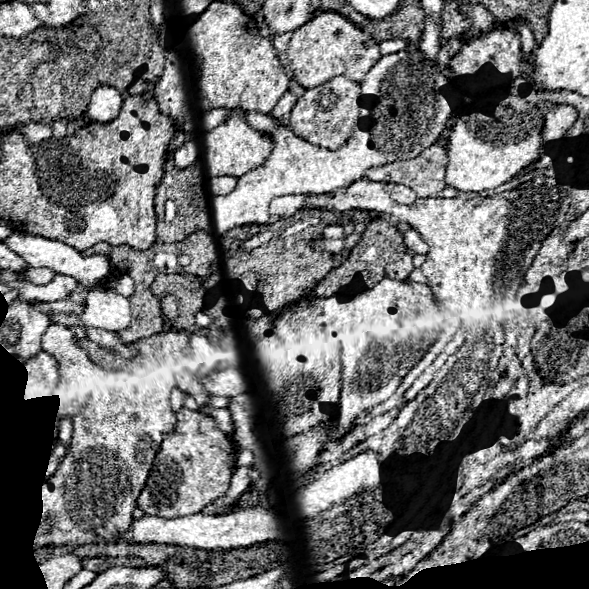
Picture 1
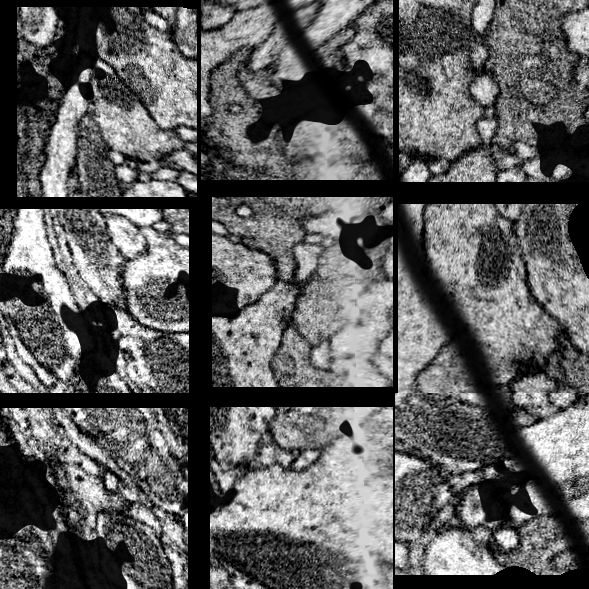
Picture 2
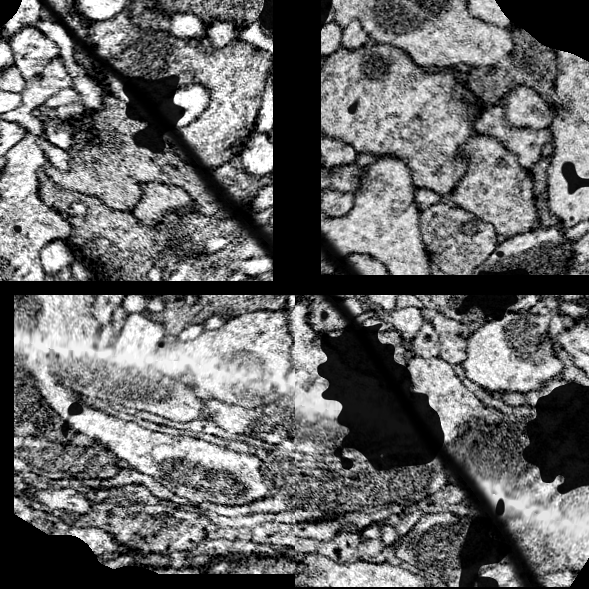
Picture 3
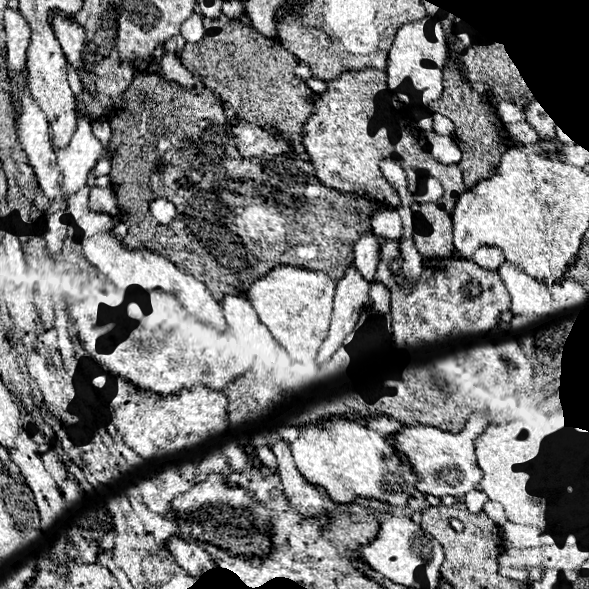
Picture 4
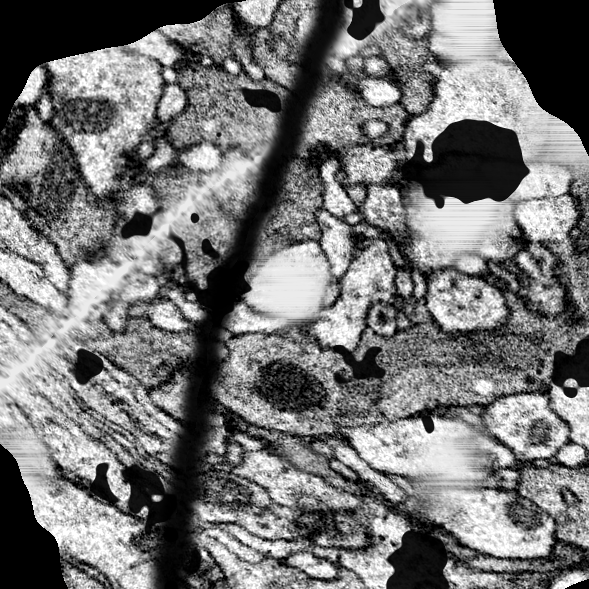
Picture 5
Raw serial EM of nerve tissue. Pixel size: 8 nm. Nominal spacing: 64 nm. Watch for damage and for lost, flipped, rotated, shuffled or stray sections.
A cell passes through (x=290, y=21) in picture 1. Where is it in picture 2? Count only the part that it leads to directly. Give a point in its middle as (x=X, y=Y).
(x=533, y=389)

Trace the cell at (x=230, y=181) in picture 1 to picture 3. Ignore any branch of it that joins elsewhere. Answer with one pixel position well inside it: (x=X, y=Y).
(x=332, y=202)

